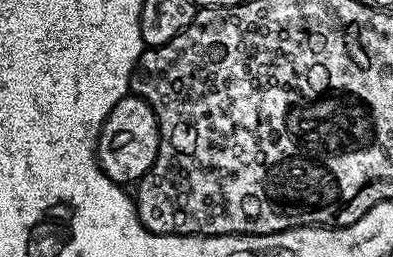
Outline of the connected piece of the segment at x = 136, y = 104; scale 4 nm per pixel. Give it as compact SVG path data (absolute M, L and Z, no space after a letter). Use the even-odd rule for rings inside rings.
M128 94L112 106L108 118L104 118L102 129L98 135L98 165L112 178L112 182L124 185L138 183L144 174L156 162L156 154L160 146L158 119L142 96Z

